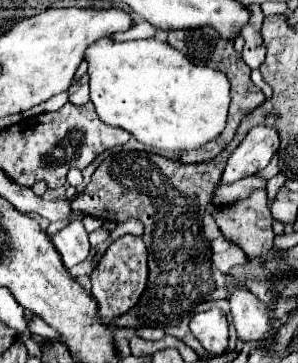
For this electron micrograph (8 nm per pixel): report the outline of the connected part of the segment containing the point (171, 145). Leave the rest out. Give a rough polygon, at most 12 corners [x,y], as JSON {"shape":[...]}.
{"shape":[[155,38],[85,50],[99,118],[177,154],[221,134],[229,80]]}

